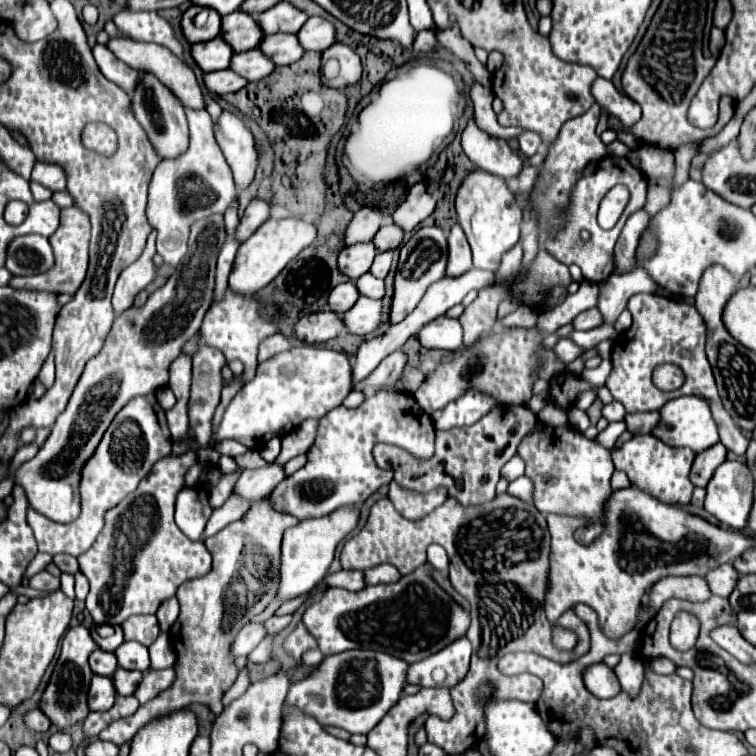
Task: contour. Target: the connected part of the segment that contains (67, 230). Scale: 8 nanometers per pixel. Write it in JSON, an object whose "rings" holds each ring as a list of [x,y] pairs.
{"rings":[[[64,207],[60,217],[60,227],[50,237],[50,241],[56,257],[56,265],[52,267],[52,271],[46,271],[42,275],[32,275],[32,277],[14,277],[10,281],[14,289],[50,291],[50,293],[68,293],[68,295],[74,295],[78,291],[78,287],[86,277],[86,267],[88,267],[88,241],[90,241],[88,215],[84,215],[78,207]]]}

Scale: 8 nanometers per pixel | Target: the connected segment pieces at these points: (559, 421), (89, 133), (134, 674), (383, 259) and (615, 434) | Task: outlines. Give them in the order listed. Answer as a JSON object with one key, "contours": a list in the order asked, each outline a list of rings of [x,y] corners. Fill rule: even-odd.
{"contours":[[[[552,404],[546,405],[538,414],[540,422],[553,425],[554,427],[568,427],[568,410],[564,411],[558,407],[551,408]]],[[[88,123],[82,131],[82,145],[104,157],[110,157],[118,149],[118,137],[112,127],[104,123]]],[[[116,669],[116,673],[114,673],[114,687],[116,687],[118,695],[134,695],[134,691],[140,685],[142,677],[144,675],[140,671]]],[[[384,251],[384,253],[378,253],[376,255],[376,259],[374,259],[374,265],[372,265],[372,269],[370,269],[370,273],[372,275],[376,275],[376,277],[380,277],[380,279],[384,279],[386,275],[388,275],[388,271],[390,271],[390,265],[392,265],[392,251]]],[[[620,421],[620,423],[610,423],[602,433],[598,433],[598,443],[602,445],[602,447],[606,447],[606,449],[612,449],[614,447],[614,443],[616,443],[616,439],[622,435],[626,431],[626,423],[624,421]]]]}

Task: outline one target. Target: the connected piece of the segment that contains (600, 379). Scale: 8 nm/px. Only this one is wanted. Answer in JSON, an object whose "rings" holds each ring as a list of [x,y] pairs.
{"rings":[[[604,359],[604,361],[600,363],[600,367],[596,367],[596,369],[584,369],[582,375],[584,375],[584,379],[590,379],[590,383],[596,383],[596,385],[600,387],[600,385],[604,385],[604,381],[606,381],[606,377],[608,377],[610,367],[612,367],[610,361]]]}

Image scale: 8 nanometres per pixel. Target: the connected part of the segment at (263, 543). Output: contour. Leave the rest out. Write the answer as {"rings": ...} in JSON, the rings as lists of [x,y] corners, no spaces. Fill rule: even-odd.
{"rings":[[[264,501],[256,503],[244,519],[230,523],[220,533],[208,537],[204,541],[206,549],[212,555],[212,569],[198,579],[184,581],[178,587],[178,601],[180,601],[180,615],[176,625],[170,629],[170,641],[176,649],[178,661],[176,661],[176,683],[170,687],[170,691],[162,691],[152,703],[140,705],[136,715],[130,715],[128,719],[120,719],[112,725],[108,725],[100,739],[112,741],[116,745],[122,745],[130,741],[138,729],[148,725],[154,719],[168,717],[172,711],[178,711],[190,703],[202,703],[208,705],[216,715],[222,711],[222,695],[234,685],[238,677],[238,669],[234,667],[234,659],[228,655],[228,643],[232,643],[232,635],[240,631],[244,623],[248,623],[250,617],[262,613],[268,603],[274,599],[274,591],[279,581],[280,568],[280,539],[288,527],[294,527],[298,523],[296,517],[284,515],[280,511],[274,511]],[[246,549],[266,549],[270,569],[266,573],[266,587],[262,593],[236,593],[232,591],[232,585],[240,579],[242,571],[246,569]]]}

